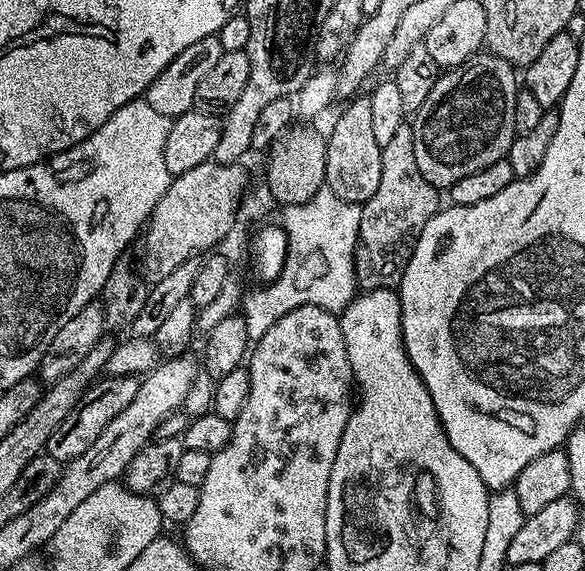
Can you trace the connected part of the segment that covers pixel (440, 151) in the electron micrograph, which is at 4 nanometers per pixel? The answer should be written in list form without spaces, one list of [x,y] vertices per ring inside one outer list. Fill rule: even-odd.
[[[482,50],[457,68],[442,71],[435,86],[431,86],[431,94],[427,94],[423,106],[412,113],[415,162],[423,178],[427,178],[427,182],[431,182],[434,188],[447,190],[463,178],[491,166],[491,162],[499,162],[508,157],[515,135],[515,98],[519,91],[519,76],[513,72],[516,72],[514,65],[488,50]]]

